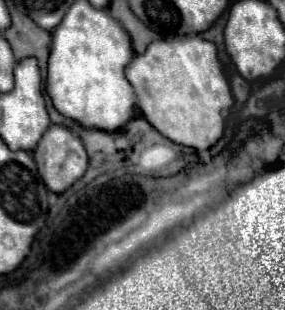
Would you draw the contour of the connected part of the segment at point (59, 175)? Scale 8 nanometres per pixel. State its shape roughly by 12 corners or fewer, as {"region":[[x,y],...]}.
{"region":[[51,125],[35,153],[41,179],[63,193],[87,169],[77,135]]}

